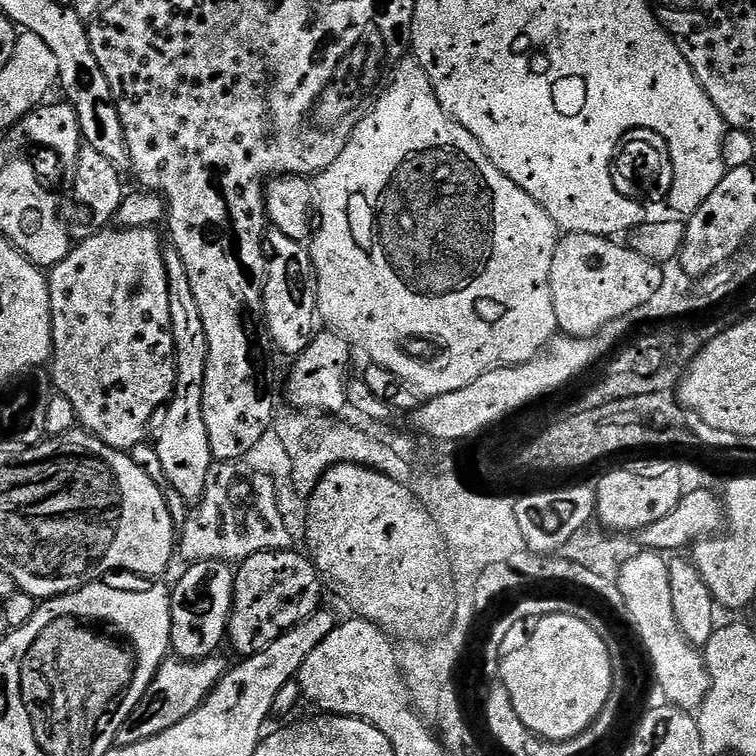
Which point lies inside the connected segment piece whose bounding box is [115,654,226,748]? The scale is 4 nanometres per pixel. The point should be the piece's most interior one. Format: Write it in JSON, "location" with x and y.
{"location":[180,686]}

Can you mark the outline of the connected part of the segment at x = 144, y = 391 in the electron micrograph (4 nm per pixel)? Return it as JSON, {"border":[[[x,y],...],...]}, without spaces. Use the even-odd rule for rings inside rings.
{"border":[[[119,226],[113,227],[113,232],[104,232],[108,230],[100,230],[100,233],[89,234],[85,240],[79,241],[73,247],[72,251],[68,253],[67,258],[62,262],[58,262],[58,266],[54,266],[47,273],[48,289],[50,290],[50,310],[52,311],[52,359],[50,361],[50,371],[52,374],[53,389],[59,395],[70,398],[70,406],[74,406],[74,414],[76,415],[79,427],[83,431],[90,432],[92,435],[98,437],[102,442],[106,442],[106,446],[110,446],[119,452],[128,452],[136,448],[144,440],[144,431],[148,428],[148,423],[167,405],[168,399],[172,396],[172,392],[176,389],[176,363],[174,362],[174,334],[170,326],[170,290],[168,289],[168,279],[166,278],[166,262],[164,261],[165,245],[160,244],[159,231],[156,228],[122,228]]]}

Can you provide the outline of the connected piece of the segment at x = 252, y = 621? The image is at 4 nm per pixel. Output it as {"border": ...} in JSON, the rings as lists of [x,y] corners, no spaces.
{"border":[[[285,550],[283,552],[259,552],[253,556],[243,557],[239,561],[238,567],[235,569],[236,581],[234,582],[234,598],[232,599],[232,613],[228,619],[228,634],[226,637],[227,643],[232,643],[232,648],[237,652],[237,657],[253,656],[262,650],[266,650],[266,646],[273,644],[280,635],[286,630],[290,630],[294,626],[298,626],[298,622],[302,622],[306,618],[310,618],[321,607],[320,604],[320,588],[322,592],[322,581],[319,572],[312,564],[311,559],[303,551]]]}

